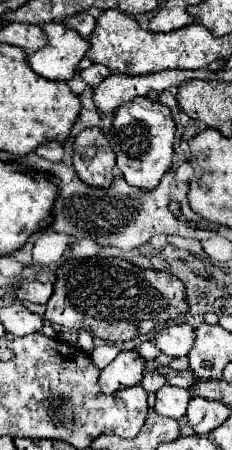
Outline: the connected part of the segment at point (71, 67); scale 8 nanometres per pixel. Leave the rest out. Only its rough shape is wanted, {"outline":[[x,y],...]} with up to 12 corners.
{"outline":[[46,23],[48,45],[28,61],[40,77],[68,83],[90,43]]}

